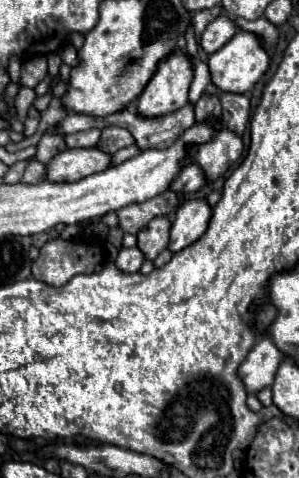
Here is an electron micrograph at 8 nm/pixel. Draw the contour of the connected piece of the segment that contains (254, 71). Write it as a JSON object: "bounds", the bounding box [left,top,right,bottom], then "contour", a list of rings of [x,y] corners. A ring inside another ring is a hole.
{"bounds":[207,30,271,94],"contour":[[[245,30],[237,32],[221,50],[217,50],[215,54],[209,56],[207,60],[209,70],[211,70],[211,80],[219,90],[225,92],[237,92],[237,94],[245,94],[249,92],[259,78],[269,70],[271,58],[265,52],[265,48],[261,46],[261,38],[257,38],[257,34],[249,34]]]}

